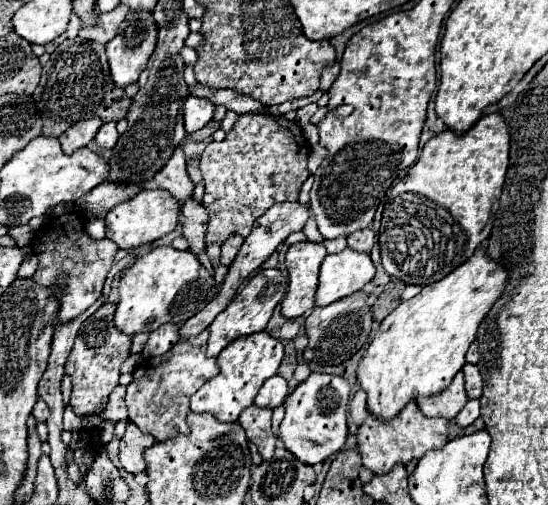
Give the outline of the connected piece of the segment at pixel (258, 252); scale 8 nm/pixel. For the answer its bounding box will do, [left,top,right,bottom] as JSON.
[180,201,310,339]

